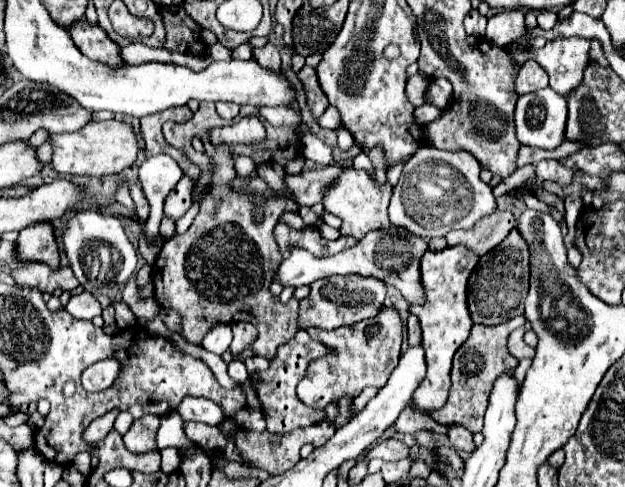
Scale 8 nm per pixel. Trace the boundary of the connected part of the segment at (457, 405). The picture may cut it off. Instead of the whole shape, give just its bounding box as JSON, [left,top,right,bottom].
[427,316,525,432]

